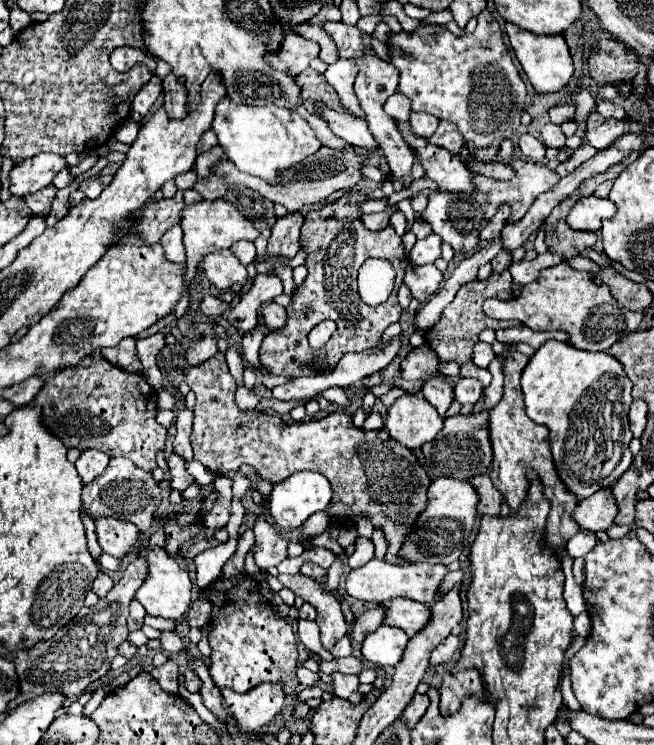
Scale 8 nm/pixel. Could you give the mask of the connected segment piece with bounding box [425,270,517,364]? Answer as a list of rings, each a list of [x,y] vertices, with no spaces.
[[[509,270],[497,274],[493,272],[487,280],[473,280],[465,286],[461,286],[457,290],[457,296],[451,304],[445,306],[443,314],[441,314],[441,320],[429,328],[425,332],[425,338],[429,342],[429,346],[435,350],[435,354],[439,356],[441,362],[447,362],[447,360],[455,360],[457,364],[465,364],[465,362],[471,362],[471,354],[473,354],[473,344],[477,342],[479,338],[479,332],[485,330],[485,328],[491,328],[491,330],[499,330],[499,328],[509,328],[509,326],[517,326],[517,322],[505,322],[505,320],[493,320],[489,316],[485,316],[483,312],[483,302],[487,298],[501,298],[501,300],[511,300],[515,298],[513,294],[513,280],[511,280],[511,274]]]

